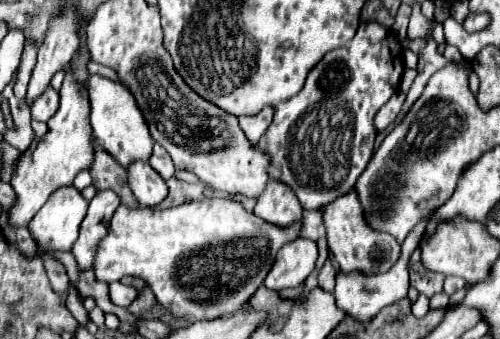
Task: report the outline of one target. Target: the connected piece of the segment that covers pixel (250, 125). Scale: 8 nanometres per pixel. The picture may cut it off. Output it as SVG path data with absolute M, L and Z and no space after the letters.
M266 106L262 112L254 114L254 116L240 116L240 128L244 130L244 134L250 138L252 144L256 144L260 140L260 136L268 130L268 126L272 124L272 116L274 116L274 108Z

